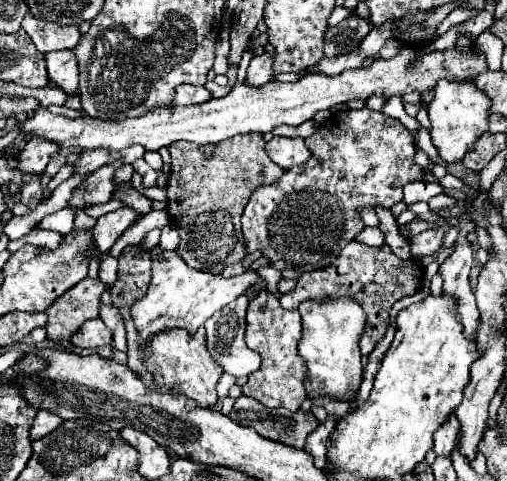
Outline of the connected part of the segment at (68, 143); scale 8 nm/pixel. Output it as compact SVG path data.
M402 47L400 55L394 59L374 59L370 69L360 71L344 71L342 75L304 75L296 83L278 83L270 81L262 87L248 87L240 81L236 81L234 89L220 97L220 99L208 99L200 105L188 105L188 107L158 107L152 109L140 117L128 117L122 121L102 121L96 117L78 117L68 119L60 115L52 115L48 109L38 109L34 117L26 119L24 123L18 123L20 131L42 135L46 139L56 139L60 147L82 147L82 149L110 149L110 151L122 151L132 145L142 145L150 151L158 151L160 147L168 147L180 139L192 141L198 145L206 143L218 143L222 139L244 135L244 133L270 133L276 125L300 125L308 119L312 119L318 111L330 109L338 103L348 103L356 99L366 99L374 93L384 95L390 99L392 95L406 95L412 91L424 93L434 87L438 79L476 79L478 73L486 71L488 63L486 57L478 49L464 49L458 51L456 47L450 47L446 51L434 51L430 55L416 55L412 49Z

